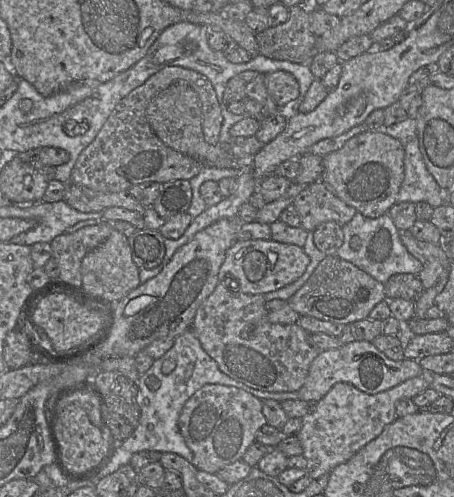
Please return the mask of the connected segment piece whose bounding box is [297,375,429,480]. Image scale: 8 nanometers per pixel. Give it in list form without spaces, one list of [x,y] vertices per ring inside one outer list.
[[[422,375],[376,394],[367,394],[345,382],[334,384],[325,396],[316,402],[313,410],[300,418],[301,427],[297,436],[302,446],[302,455],[307,459],[304,469],[306,475],[312,480],[329,475],[335,467],[347,462],[394,422],[397,418],[395,407],[399,400],[412,400],[427,388],[429,383]]]

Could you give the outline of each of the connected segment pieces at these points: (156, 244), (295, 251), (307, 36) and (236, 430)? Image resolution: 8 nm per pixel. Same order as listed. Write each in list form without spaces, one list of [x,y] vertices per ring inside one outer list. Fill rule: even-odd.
[[[136,229],[127,239],[132,259],[139,269],[152,269],[162,264],[165,238],[158,230]]]
[[[236,240],[226,251],[219,269],[218,281],[227,288],[244,294],[258,295],[278,290],[303,275],[310,258],[303,248],[270,240]]]
[[[304,2],[304,5],[289,8],[289,17],[286,22],[277,26],[270,26],[256,34],[256,41],[259,54],[267,58],[308,64],[315,53],[317,43],[317,37],[311,31],[309,7]]]
[[[207,384],[185,403],[178,420],[179,430],[193,453],[197,470],[217,474],[227,465],[242,460],[247,448],[256,441],[256,432],[267,424],[261,399],[232,386]]]

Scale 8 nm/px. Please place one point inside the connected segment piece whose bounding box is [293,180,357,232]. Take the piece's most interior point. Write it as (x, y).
(316, 204)

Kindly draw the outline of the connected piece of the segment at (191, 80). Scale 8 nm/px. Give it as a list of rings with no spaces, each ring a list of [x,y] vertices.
[[[180,66],[164,67],[118,102],[95,139],[80,153],[71,172],[71,182],[97,192],[113,193],[127,191],[133,185],[144,182],[162,184],[179,179],[190,180],[198,175],[204,165],[165,145],[153,132],[146,118],[150,101],[177,80],[186,81],[197,93],[204,138],[210,145],[218,145],[223,116],[209,79],[199,72]]]

